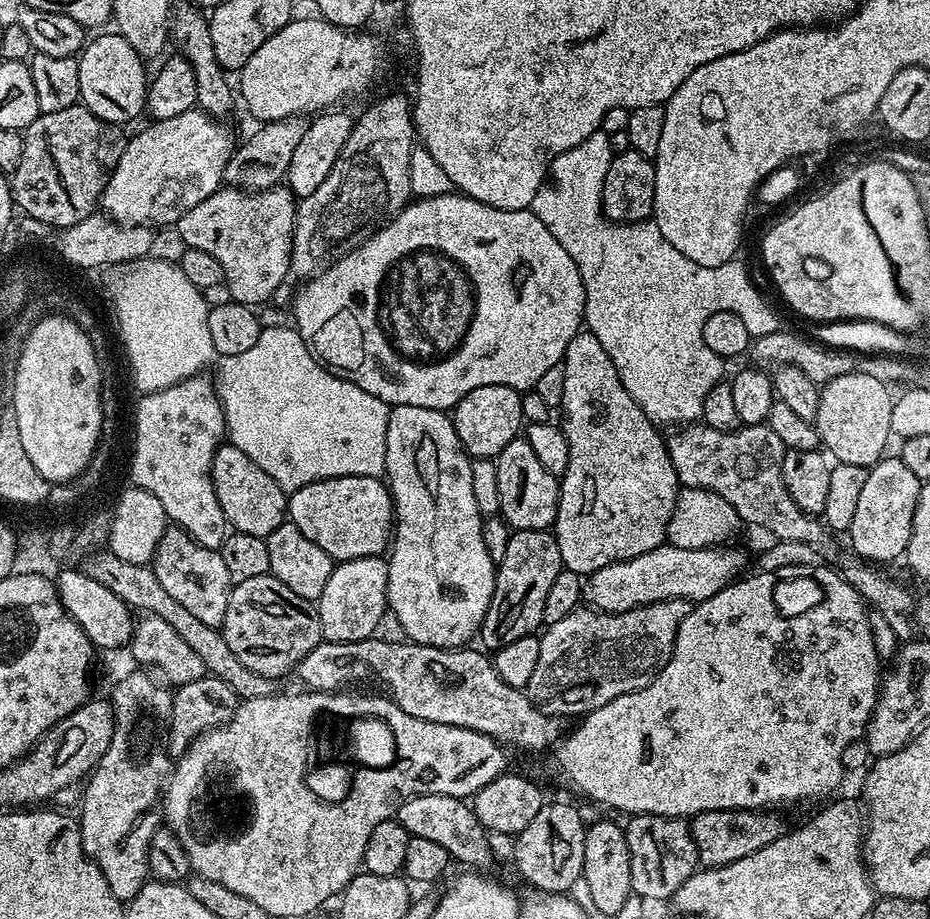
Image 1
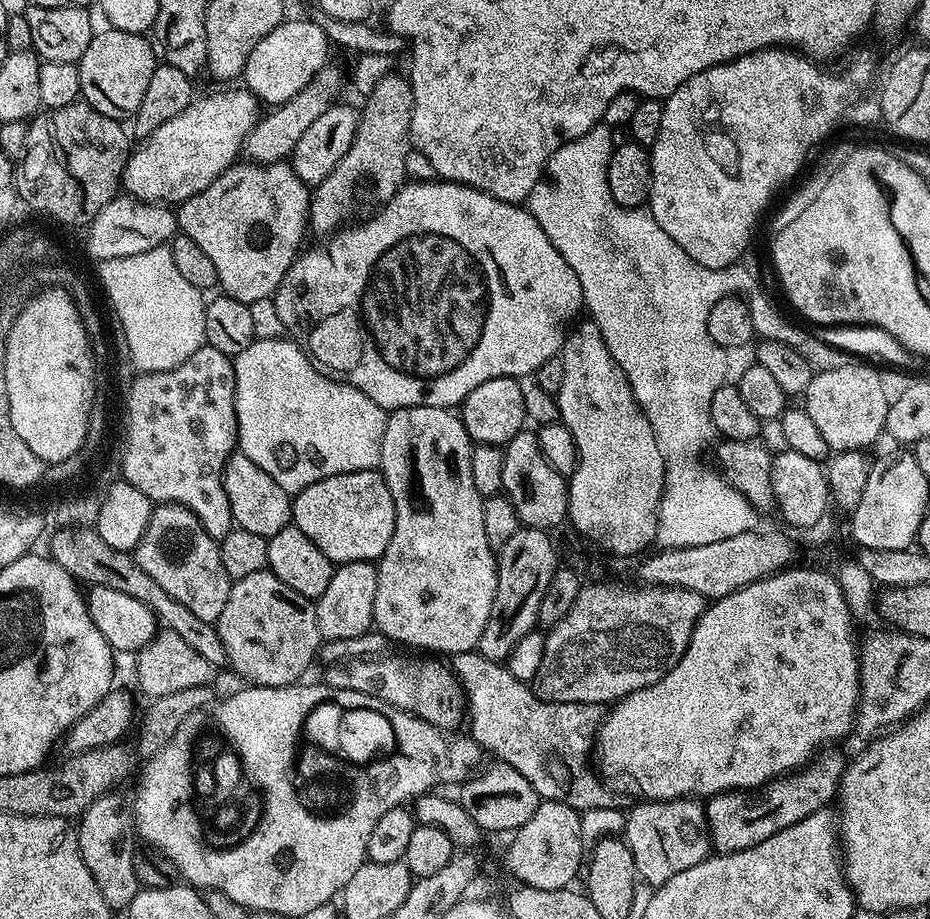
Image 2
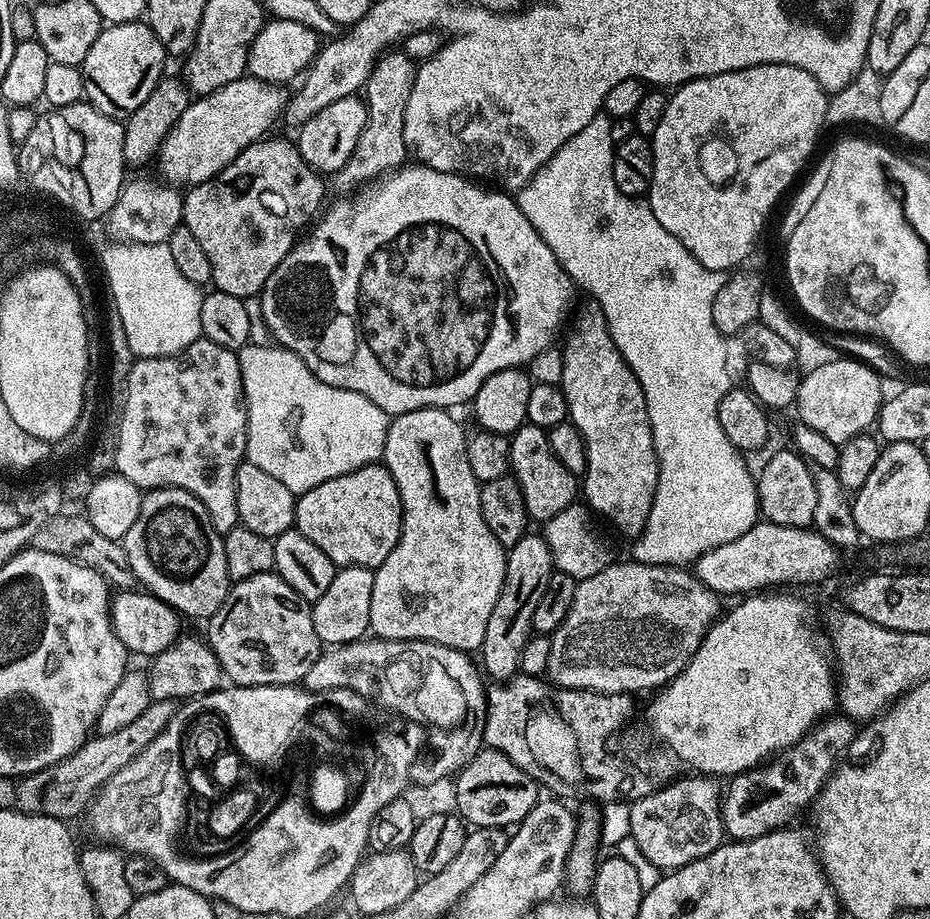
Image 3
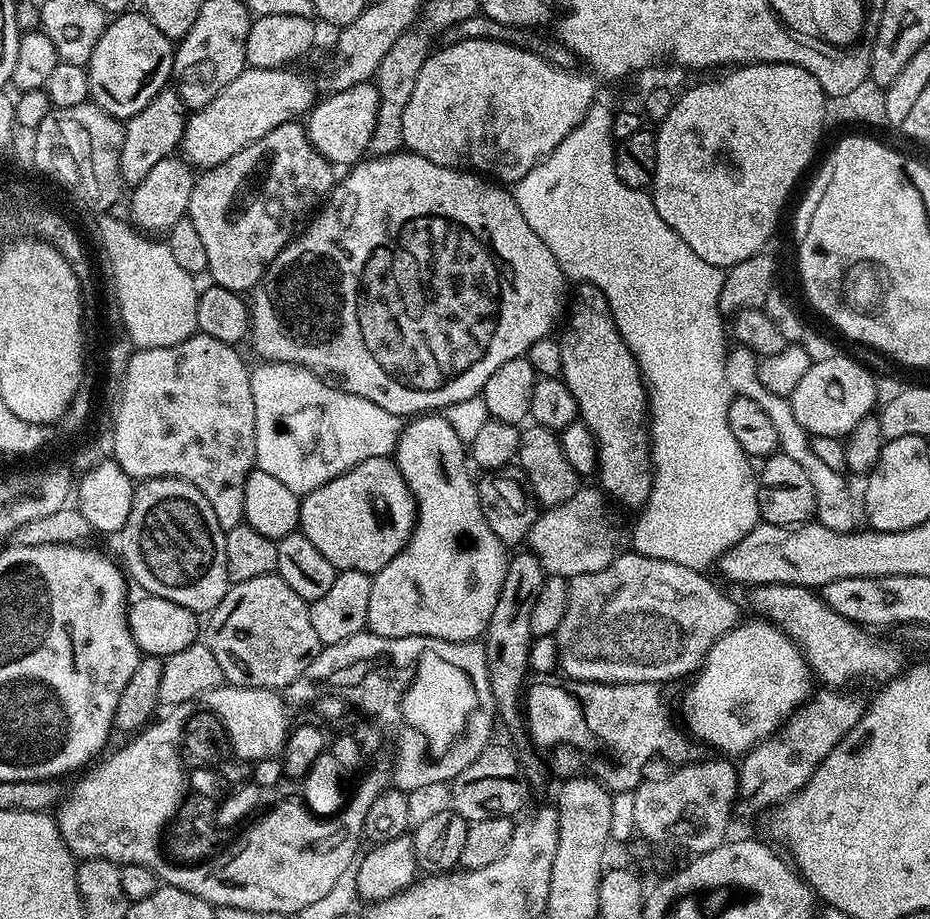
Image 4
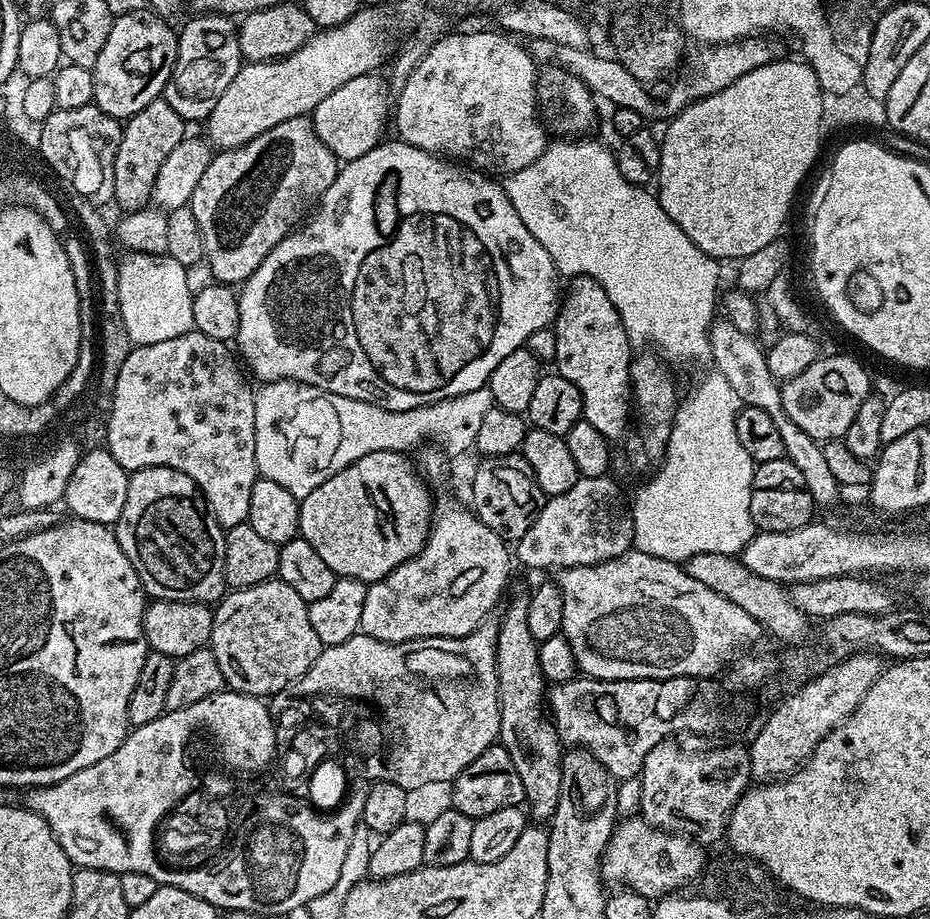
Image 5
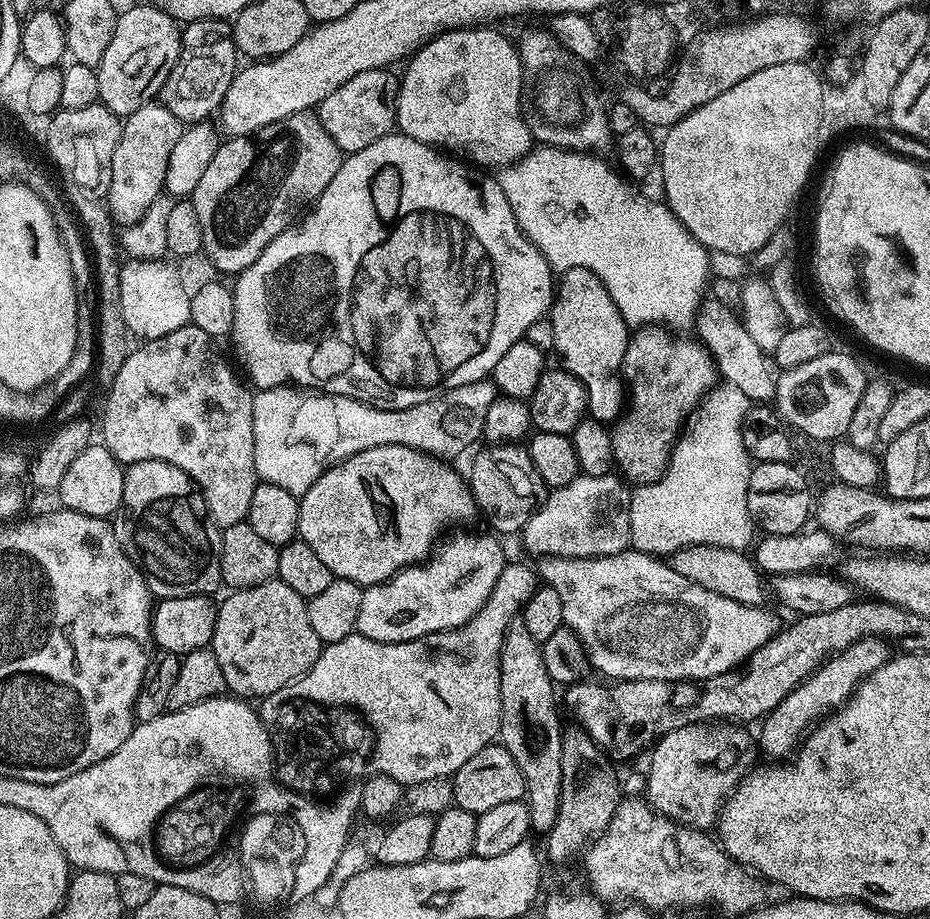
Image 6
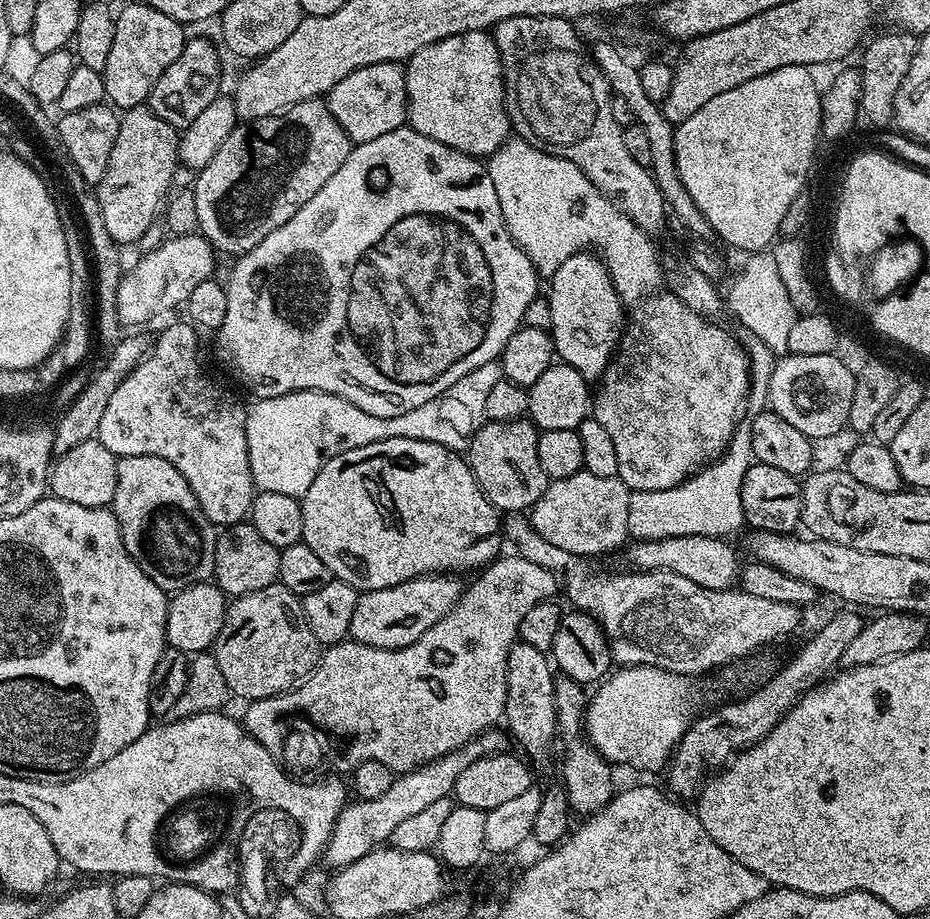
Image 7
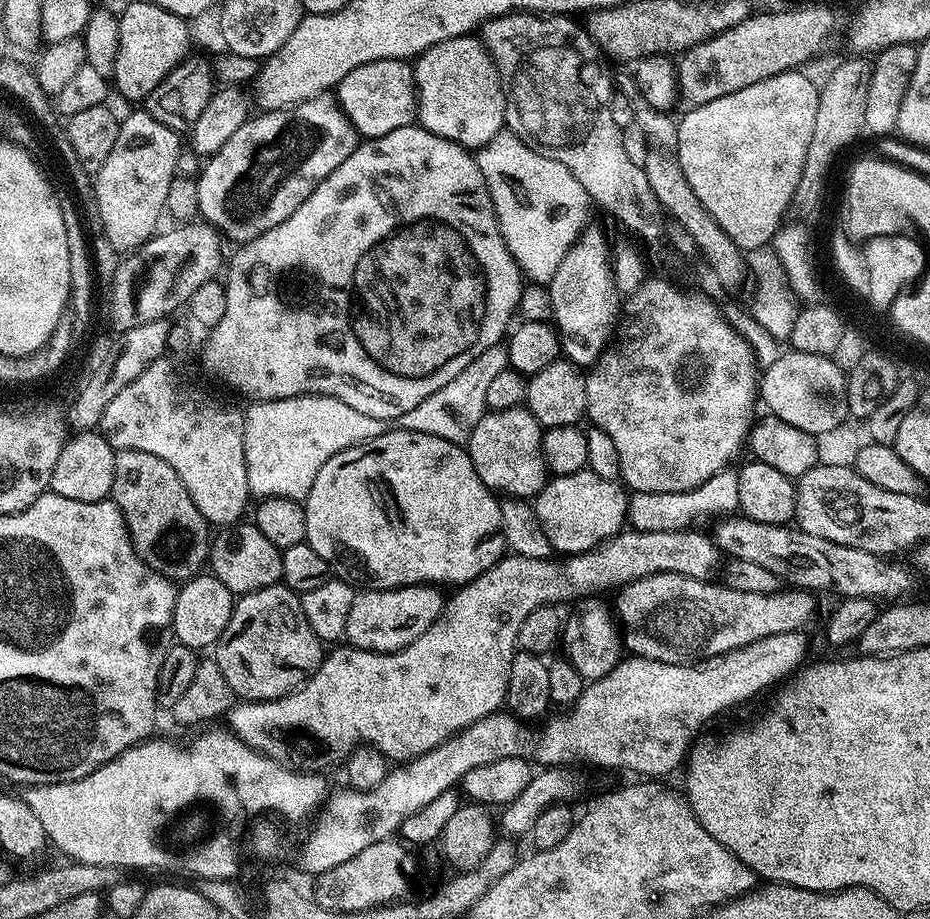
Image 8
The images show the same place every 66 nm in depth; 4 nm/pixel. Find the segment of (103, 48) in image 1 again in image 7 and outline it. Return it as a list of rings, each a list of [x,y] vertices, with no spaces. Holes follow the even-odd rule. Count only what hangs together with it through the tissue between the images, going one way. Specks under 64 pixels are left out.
[[[142,2],[128,4],[115,13],[114,46],[104,67],[104,94],[117,109],[141,107],[147,101],[154,82],[182,54],[186,39],[185,29],[174,18],[154,10]]]

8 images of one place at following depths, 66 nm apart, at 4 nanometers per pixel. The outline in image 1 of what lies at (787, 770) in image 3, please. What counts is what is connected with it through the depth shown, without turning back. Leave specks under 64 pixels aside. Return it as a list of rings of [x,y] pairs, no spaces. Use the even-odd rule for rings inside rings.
[[[772,810],[699,812],[690,820],[697,861],[704,868],[717,868],[730,862],[738,862],[738,858],[746,858],[754,854],[754,850],[762,850],[762,846],[770,846],[770,842],[777,840],[786,831],[786,825],[776,814]]]

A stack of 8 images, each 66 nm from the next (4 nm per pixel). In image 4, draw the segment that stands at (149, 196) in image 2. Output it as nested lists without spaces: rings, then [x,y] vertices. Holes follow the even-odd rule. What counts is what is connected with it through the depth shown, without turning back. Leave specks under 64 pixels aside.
[[[288,66],[282,68],[245,67],[244,72],[238,74],[238,78],[234,78],[234,82],[230,82],[230,86],[226,86],[226,90],[218,94],[218,98],[214,98],[214,102],[195,109],[187,117],[182,141],[183,159],[200,170],[213,168],[226,162],[226,158],[238,154],[238,150],[250,146],[250,142],[258,142],[258,138],[270,134],[270,130],[283,124],[291,124],[297,118],[303,117],[312,105],[317,103],[318,95],[316,96],[316,88],[312,85],[310,77],[295,76],[292,70]]]

